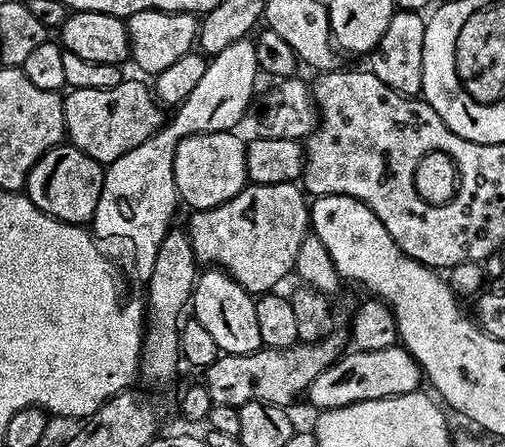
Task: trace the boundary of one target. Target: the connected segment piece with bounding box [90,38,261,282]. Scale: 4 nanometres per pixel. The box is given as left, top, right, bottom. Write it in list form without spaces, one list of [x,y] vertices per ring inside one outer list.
[[[245,38],[234,42],[231,46],[226,46],[226,50],[222,50],[222,54],[208,60],[206,74],[202,74],[198,86],[194,86],[194,90],[190,90],[187,98],[173,111],[176,113],[173,116],[171,113],[167,123],[150,138],[146,138],[146,142],[142,142],[142,146],[134,146],[134,150],[122,154],[122,158],[118,158],[113,164],[105,167],[102,198],[98,198],[98,210],[94,210],[92,215],[90,231],[100,251],[123,275],[125,272],[132,280],[147,282],[150,278],[150,270],[154,270],[154,254],[158,254],[158,246],[162,246],[162,238],[168,233],[169,228],[173,227],[172,215],[176,212],[178,197],[172,167],[178,142],[182,142],[182,138],[194,134],[231,132],[239,129],[240,119],[247,112],[249,115],[250,105],[253,103],[252,91],[256,88],[256,76],[260,75],[256,45],[251,39]]]

